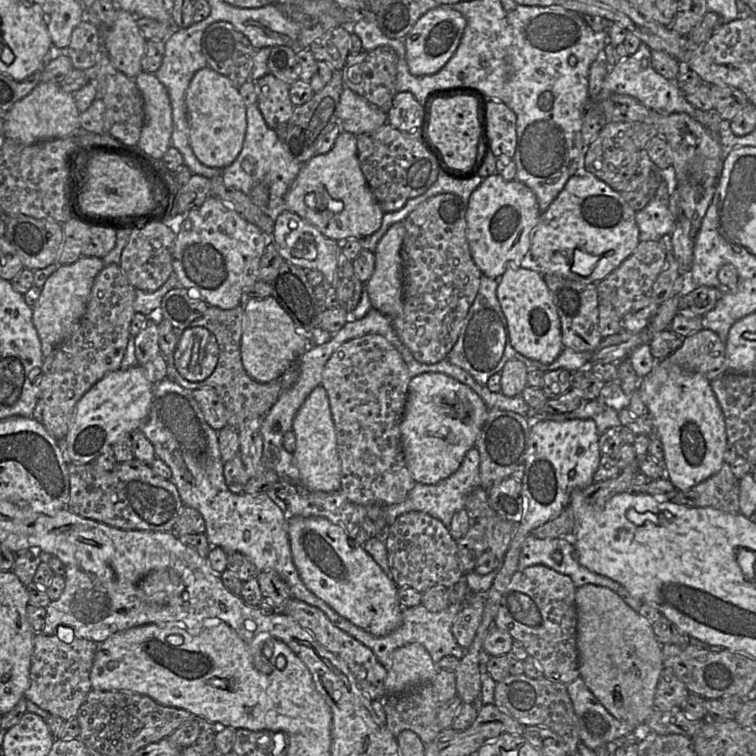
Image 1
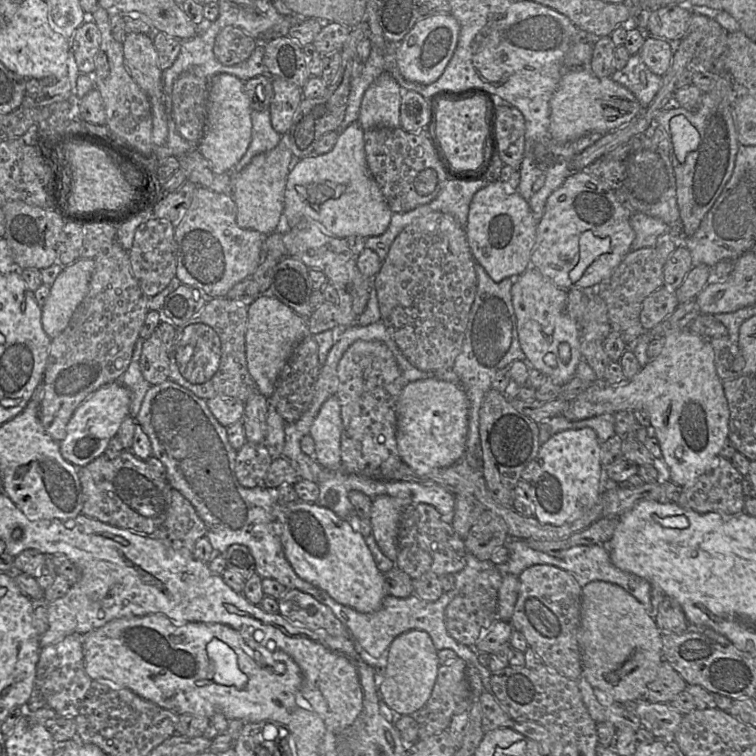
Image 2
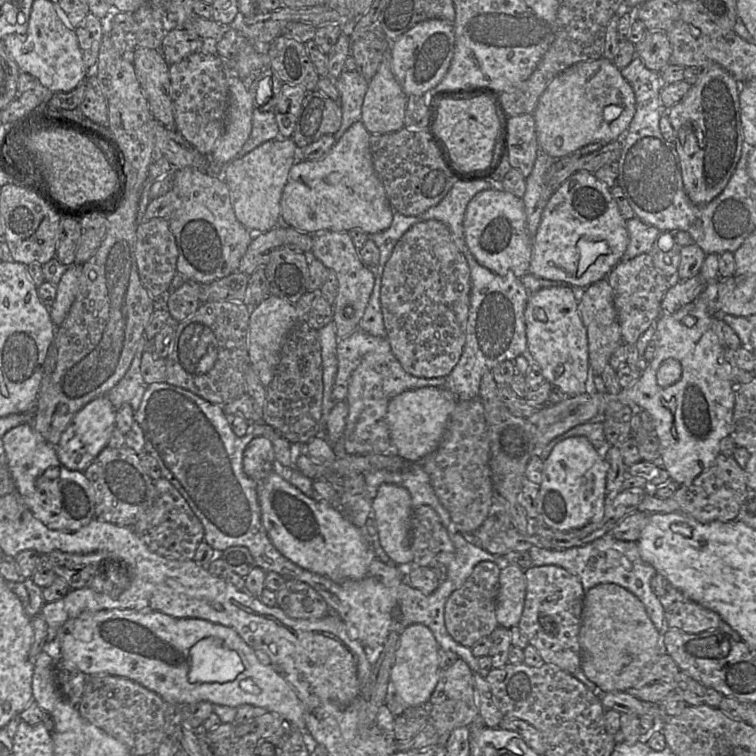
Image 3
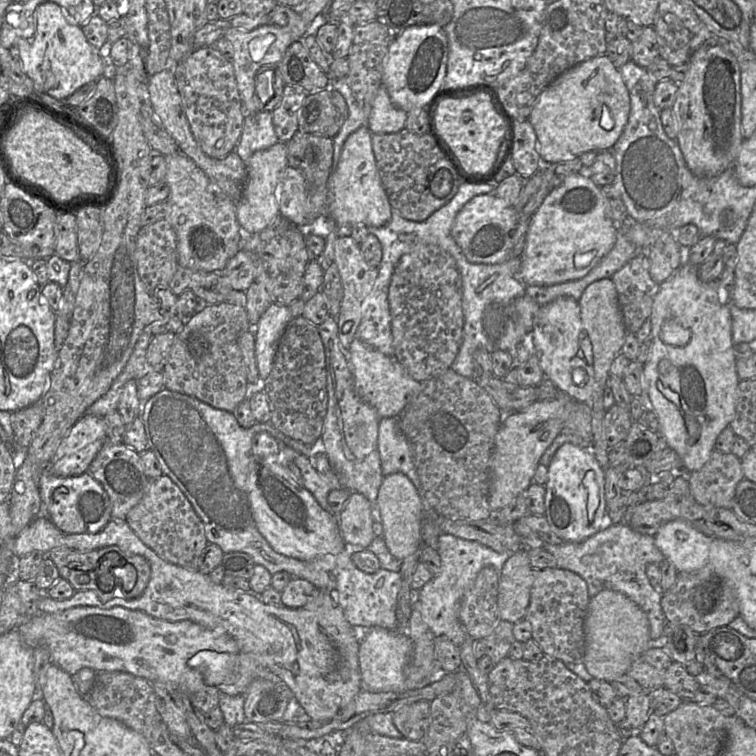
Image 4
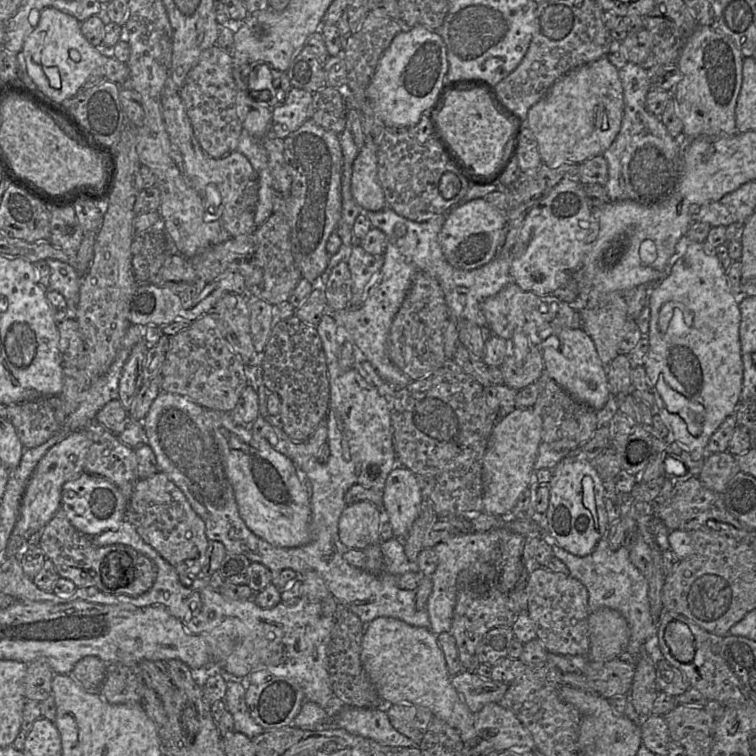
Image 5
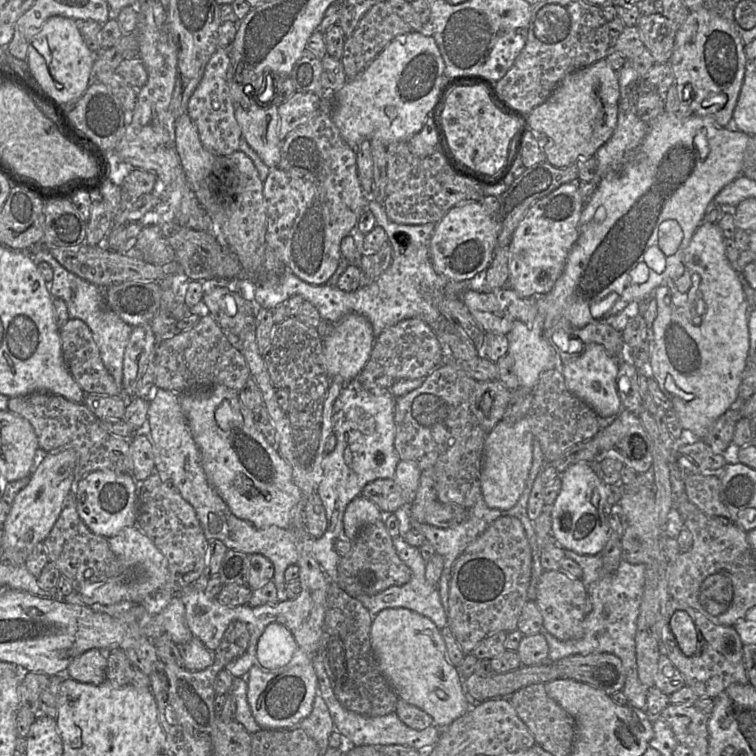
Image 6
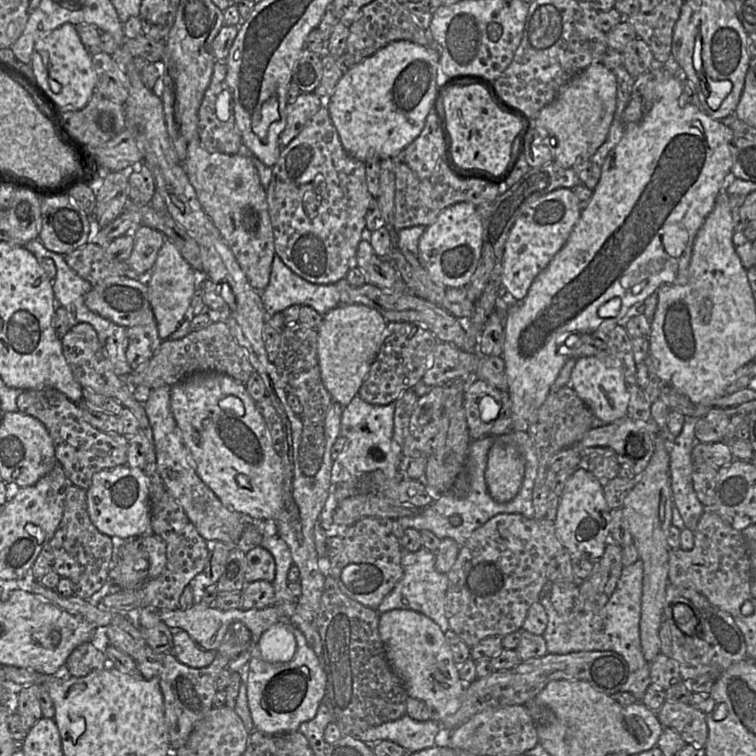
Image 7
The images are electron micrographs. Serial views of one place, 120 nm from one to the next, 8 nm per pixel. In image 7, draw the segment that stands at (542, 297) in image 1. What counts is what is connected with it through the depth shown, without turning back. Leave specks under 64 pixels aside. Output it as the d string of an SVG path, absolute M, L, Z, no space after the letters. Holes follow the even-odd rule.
M612 354L578 358L571 372L569 386L590 409L594 417L605 424L616 422L627 416L630 394L622 365Z

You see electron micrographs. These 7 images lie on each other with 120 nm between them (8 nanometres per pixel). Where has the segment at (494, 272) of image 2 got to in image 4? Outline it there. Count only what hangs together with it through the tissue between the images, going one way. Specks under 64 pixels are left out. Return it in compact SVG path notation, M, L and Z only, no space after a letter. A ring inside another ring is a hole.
M495 190L474 196L456 215L451 234L466 258L472 263L498 264L507 261L513 249L513 234L517 227L514 206L495 195Z

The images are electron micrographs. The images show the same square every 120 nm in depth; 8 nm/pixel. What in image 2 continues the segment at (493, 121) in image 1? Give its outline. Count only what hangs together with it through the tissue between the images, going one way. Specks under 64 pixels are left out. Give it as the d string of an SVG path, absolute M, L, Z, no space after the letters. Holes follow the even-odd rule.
M510 103L497 106L496 136L504 164L519 170L525 150L525 119L520 110Z

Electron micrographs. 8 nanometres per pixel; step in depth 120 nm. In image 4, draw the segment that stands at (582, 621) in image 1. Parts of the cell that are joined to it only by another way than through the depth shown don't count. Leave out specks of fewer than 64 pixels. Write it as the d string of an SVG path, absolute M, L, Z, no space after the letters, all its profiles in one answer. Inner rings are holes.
M604 589L589 600L584 623L583 663L588 673L606 682L623 676L631 665L651 648L649 620L646 613L625 594Z

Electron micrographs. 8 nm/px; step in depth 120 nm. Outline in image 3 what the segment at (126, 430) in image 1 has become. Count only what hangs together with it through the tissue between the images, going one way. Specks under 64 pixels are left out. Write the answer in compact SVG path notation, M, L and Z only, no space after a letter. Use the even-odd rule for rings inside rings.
M107 395L90 401L78 411L70 421L56 445L56 453L60 462L71 470L83 471L96 459L108 445L111 434L116 427L116 411Z

